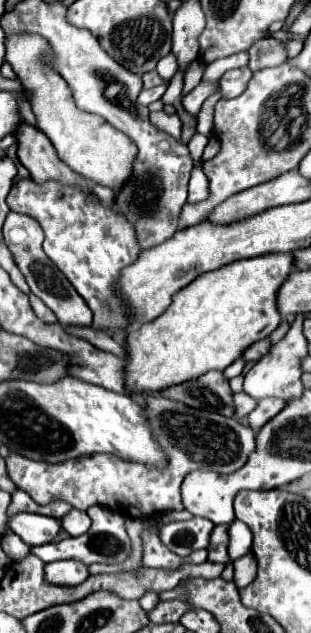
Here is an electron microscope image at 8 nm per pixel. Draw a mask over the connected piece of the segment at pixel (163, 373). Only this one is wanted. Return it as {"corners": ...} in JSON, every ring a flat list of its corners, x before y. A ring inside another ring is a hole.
{"corners":[[268,253,262,257,242,259,234,265,224,265,216,271,204,273,190,285,180,289,172,305,154,321,130,329,128,337,128,359,126,359,126,387,134,393,140,391,160,391,168,385,178,385,208,373,210,369,224,371,256,341,266,339,280,323,282,315,278,311,278,291,282,281,294,269,294,257,290,253]]}

